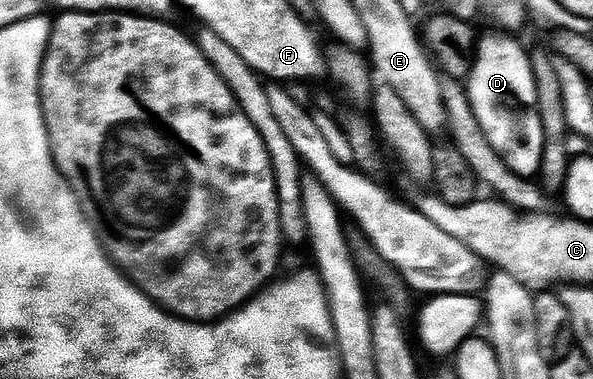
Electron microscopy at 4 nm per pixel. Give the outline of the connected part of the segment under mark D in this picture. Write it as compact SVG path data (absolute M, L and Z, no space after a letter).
M498 34L502 36L486 36L477 41L476 44L476 55L474 57L474 66L470 70L468 77L468 93L470 97L470 104L472 110L475 112L476 121L479 122L480 126L483 128L484 134L487 136L488 142L492 146L492 150L496 152L503 160L504 163L515 172L516 175L525 178L534 178L539 175L541 170L541 156L542 151L544 150L545 138L544 138L544 126L541 125L540 110L538 109L537 104L537 88L536 88L536 78L533 76L533 66L531 64L531 57L528 55L528 52L521 48L517 44L517 39L511 38L506 34Z

